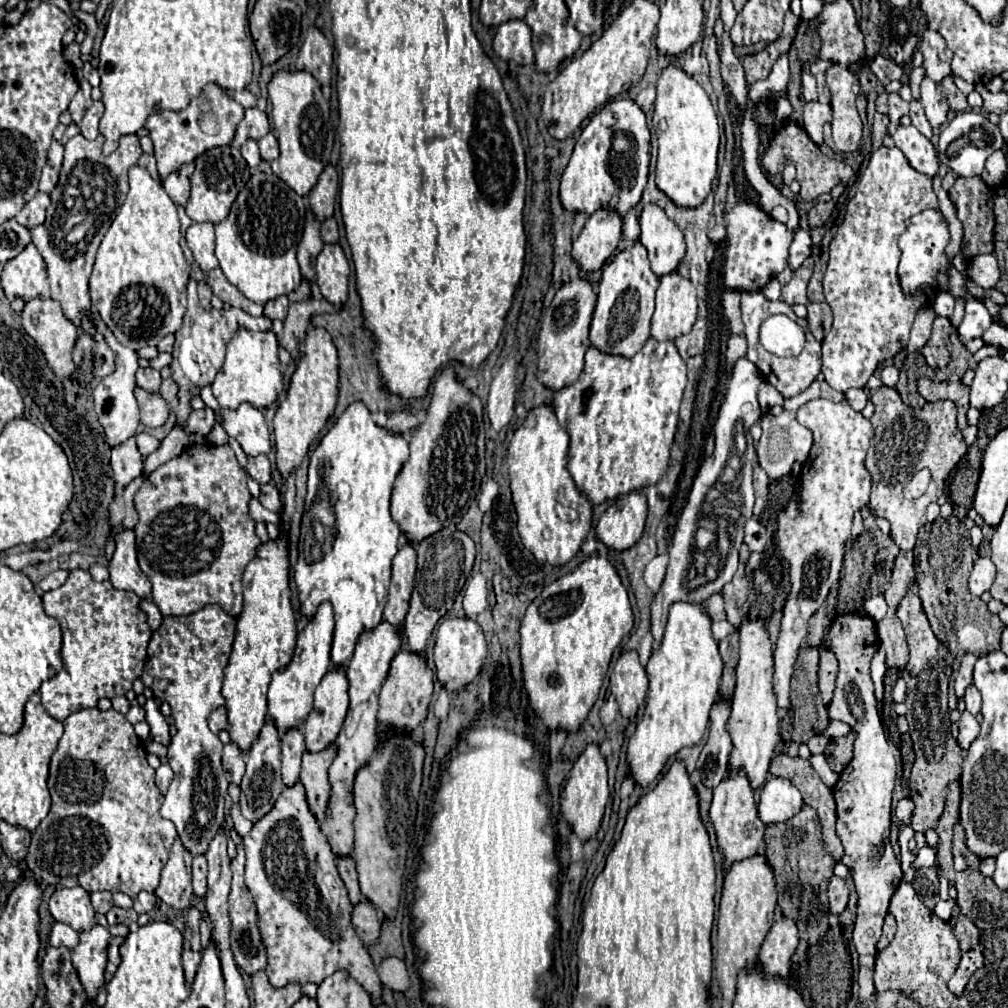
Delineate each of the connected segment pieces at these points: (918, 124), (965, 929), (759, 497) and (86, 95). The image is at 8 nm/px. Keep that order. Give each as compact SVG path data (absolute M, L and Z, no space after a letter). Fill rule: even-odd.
M915 98L909 102L909 118L911 118L911 124L913 124L923 136L927 136L927 138L933 136L931 126L929 126L929 122L927 122L927 118L925 118L923 106L921 106L921 102L915 100Z
M961 912L955 914L951 918L951 926L953 926L953 934L957 936L959 946L961 946L963 952L967 952L971 948L977 948L977 944L979 944L979 930L967 916L963 916Z
M755 462L753 466L753 486L755 486L755 518L763 512L765 502L767 502L767 486L769 486L769 476L765 474L765 470Z
M81 80L79 82L79 92L75 94L75 98L69 104L69 112L71 112L73 124L79 124L81 122L81 118L83 118L83 114L89 108L91 102L93 102L91 100L91 84L87 80Z

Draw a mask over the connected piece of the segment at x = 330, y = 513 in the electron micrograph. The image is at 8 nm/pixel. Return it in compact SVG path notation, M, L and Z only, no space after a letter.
M351 402L311 454L305 512L301 520L299 560L295 566L295 584L299 590L301 612L307 618L313 616L313 608L317 608L321 600L329 600L333 604L335 634L331 660L337 668L347 666L349 658L353 656L357 636L363 630L377 626L383 618L391 578L391 560L397 554L401 538L399 524L391 518L389 512L389 500L393 480L397 478L397 472L401 470L405 456L409 456L407 438L401 432L397 434L377 426L363 402Z

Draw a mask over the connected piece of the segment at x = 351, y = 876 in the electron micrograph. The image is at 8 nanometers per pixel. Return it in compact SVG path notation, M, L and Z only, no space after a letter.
M339 856L337 858L337 868L339 868L341 880L345 882L345 886L349 890L351 902L357 904L357 900L363 900L361 898L361 892L359 892L359 880L357 880L357 870L355 870L353 858L351 856Z

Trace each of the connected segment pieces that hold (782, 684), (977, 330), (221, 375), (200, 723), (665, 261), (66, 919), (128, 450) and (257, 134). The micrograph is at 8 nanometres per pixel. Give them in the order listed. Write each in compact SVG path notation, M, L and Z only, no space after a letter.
M817 398L803 404L797 410L799 424L813 432L813 448L809 458L801 468L799 492L787 502L779 512L777 546L783 558L791 566L791 592L783 606L779 640L775 644L775 692L779 708L791 709L789 702L789 680L793 676L793 664L797 652L807 634L807 624L813 612L823 604L831 588L831 568L837 568L837 580L843 564L845 542L851 536L853 514L869 504L871 476L865 468L865 454L869 440L873 438L871 422L857 410L853 410L847 400L831 402L827 398Z
M967 300L965 316L963 316L963 322L957 328L957 332L967 340L981 338L985 334L985 330L991 326L991 322L993 322L993 318L991 318L989 310L985 308L985 304L981 304L977 300Z
M239 328L231 338L231 342L227 344L225 364L217 372L211 388L221 408L237 408L241 402L249 402L255 408L265 408L273 404L279 392L283 390L275 334L269 330L253 332L253 330Z
M207 604L199 612L187 616L163 618L161 626L151 634L147 648L149 660L141 676L143 684L171 706L177 734L171 738L167 758L175 778L165 794L161 816L175 824L177 834L185 840L185 848L189 848L193 856L205 854L213 832L217 832L217 824L225 820L223 800L229 782L221 768L223 744L219 736L209 730L207 718L213 708L225 706L221 684L223 668L233 646L235 624L237 620L223 612L219 604Z
M657 204L643 208L639 218L641 238L639 242L647 248L651 270L661 278L677 270L685 256L685 238L677 224L673 224Z
M59 886L49 898L49 912L57 922L69 924L73 930L83 932L95 926L95 910L89 900L89 892L81 886Z
M131 436L123 444L113 446L111 454L111 468L113 468L113 478L117 486L127 486L133 478L137 478L143 472L143 460L141 454L135 446L135 438Z
M247 108L241 124L237 126L237 134L233 140L235 148L241 148L241 144L249 138L263 138L269 132L269 122L267 114L261 112L259 108Z

